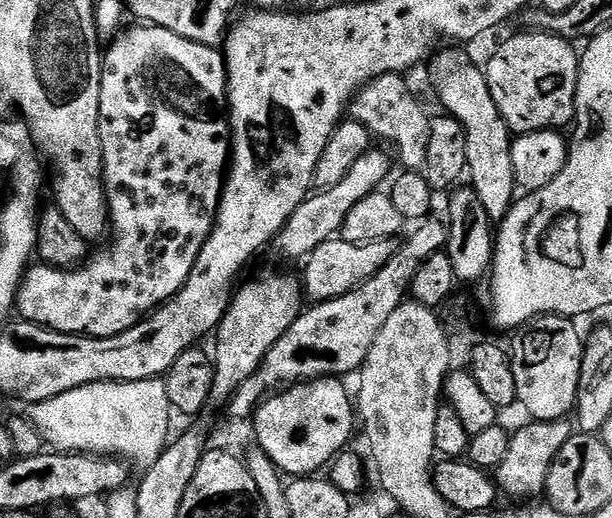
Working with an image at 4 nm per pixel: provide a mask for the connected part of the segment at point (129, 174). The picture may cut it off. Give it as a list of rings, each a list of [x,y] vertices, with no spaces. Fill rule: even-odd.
[[[148,23],[134,24],[134,29],[126,28],[124,31],[118,32],[112,38],[113,46],[106,48],[103,53],[101,62],[101,118],[99,119],[99,139],[101,140],[101,168],[105,178],[105,198],[109,204],[109,225],[111,226],[111,237],[113,233],[113,246],[110,249],[101,249],[97,254],[90,256],[84,263],[71,268],[59,269],[55,265],[48,263],[33,263],[26,269],[24,277],[21,278],[21,289],[17,293],[16,312],[19,314],[20,320],[30,321],[33,325],[41,325],[45,329],[53,329],[57,333],[79,333],[87,337],[114,337],[123,331],[127,331],[131,327],[135,327],[144,321],[146,316],[152,314],[154,310],[169,301],[180,289],[187,283],[187,279],[191,275],[191,271],[195,267],[195,259],[199,259],[199,251],[203,251],[203,247],[207,243],[207,239],[211,235],[213,225],[217,222],[217,212],[221,206],[221,191],[225,188],[225,178],[227,176],[227,166],[231,161],[231,126],[229,124],[229,72],[225,66],[225,55],[220,48],[212,45],[204,45],[203,43],[195,43],[191,39],[187,39],[183,35],[175,35],[175,31],[167,31],[158,25]]]

